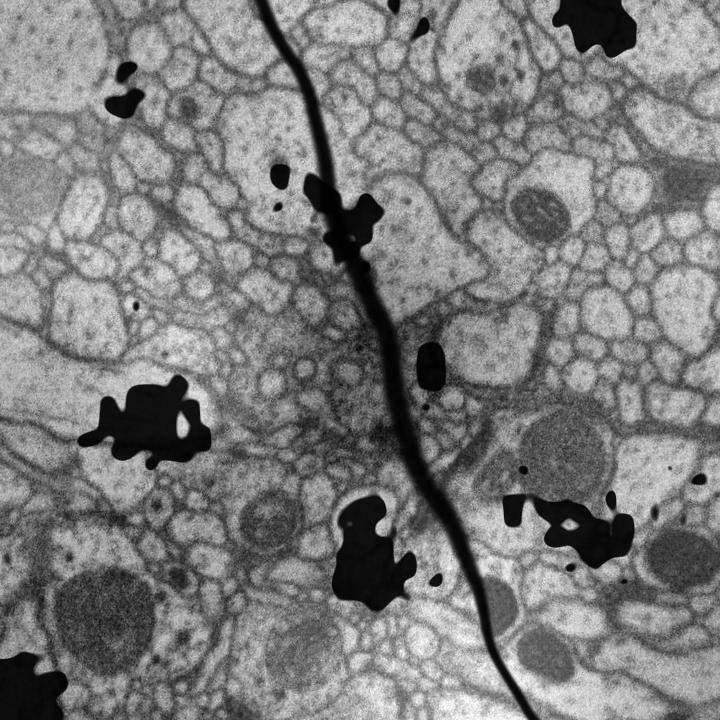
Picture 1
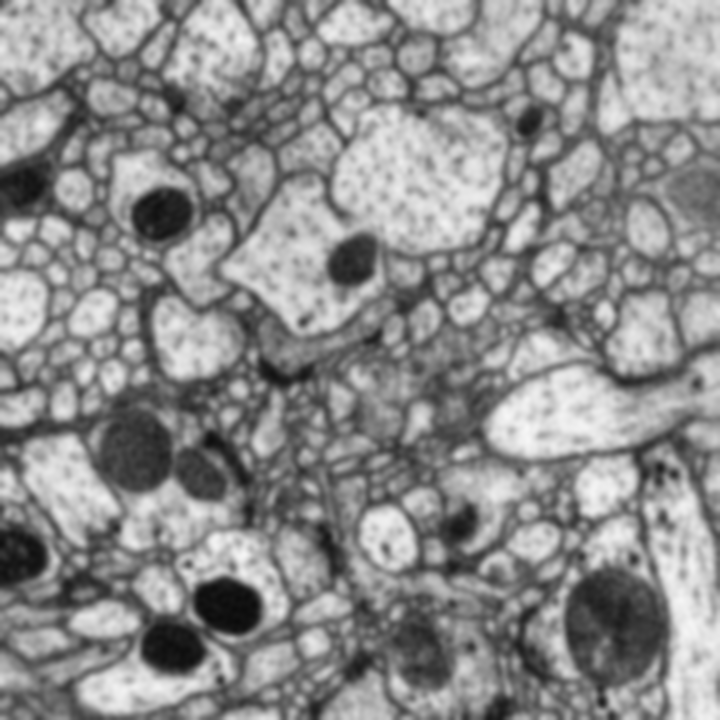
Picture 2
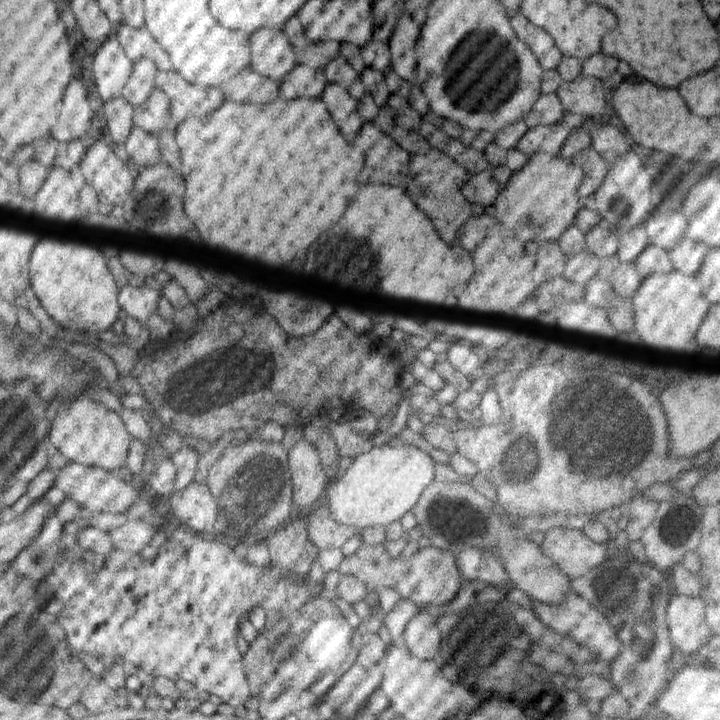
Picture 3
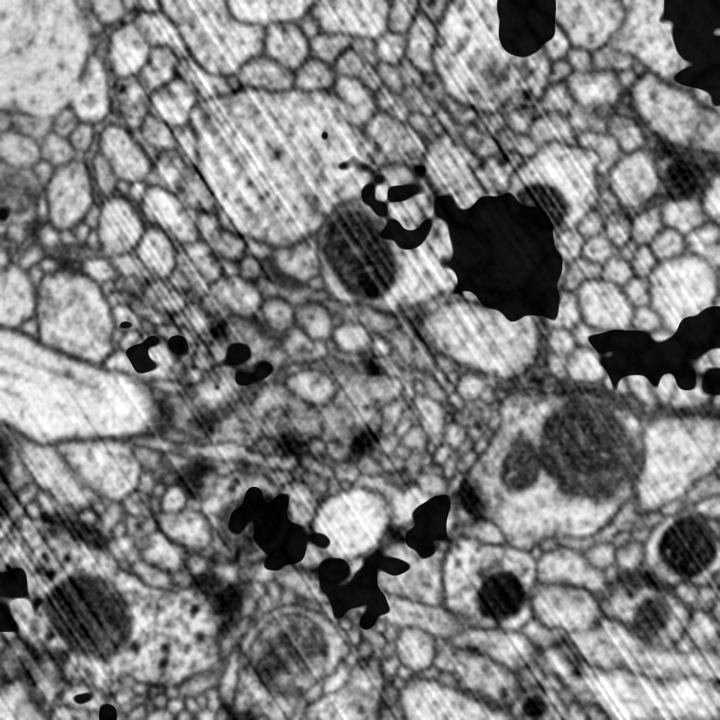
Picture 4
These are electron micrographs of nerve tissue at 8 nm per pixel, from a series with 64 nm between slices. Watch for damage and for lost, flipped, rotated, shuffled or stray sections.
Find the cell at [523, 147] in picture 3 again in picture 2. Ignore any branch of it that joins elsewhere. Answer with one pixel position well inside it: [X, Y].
[160, 136]

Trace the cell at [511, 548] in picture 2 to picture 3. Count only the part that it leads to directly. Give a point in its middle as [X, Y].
[194, 504]

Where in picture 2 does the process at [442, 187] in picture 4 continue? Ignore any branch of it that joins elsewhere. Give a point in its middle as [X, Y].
[254, 168]

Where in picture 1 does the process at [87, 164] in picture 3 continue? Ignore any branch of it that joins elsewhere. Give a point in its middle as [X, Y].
[153, 165]

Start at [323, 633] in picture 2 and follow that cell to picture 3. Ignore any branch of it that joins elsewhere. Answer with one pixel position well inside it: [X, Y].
[423, 636]

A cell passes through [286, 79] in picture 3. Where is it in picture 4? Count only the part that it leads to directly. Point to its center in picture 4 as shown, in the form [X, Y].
[315, 75]

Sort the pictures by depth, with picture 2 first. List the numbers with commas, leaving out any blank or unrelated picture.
2, 1, 4, 3

